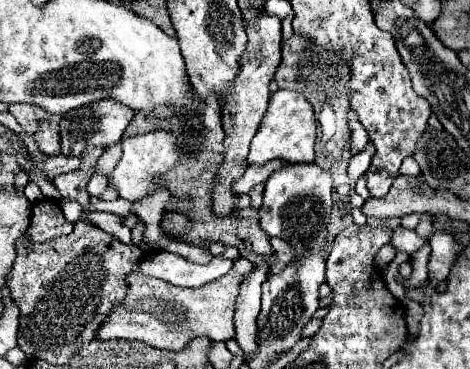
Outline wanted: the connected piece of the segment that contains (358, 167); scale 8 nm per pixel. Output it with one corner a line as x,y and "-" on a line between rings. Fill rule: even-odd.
368,142
366,148
364,148
362,152
358,152
358,154
350,160
350,166
348,166
350,178
358,180
360,176
364,176
366,170
368,170
368,166
370,166
370,162
372,162
372,158
374,158
374,154
376,154
376,148
374,148
372,142

